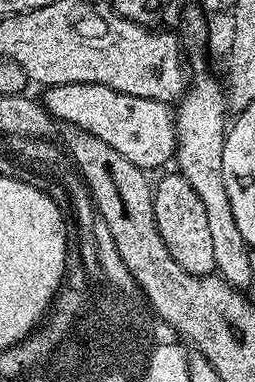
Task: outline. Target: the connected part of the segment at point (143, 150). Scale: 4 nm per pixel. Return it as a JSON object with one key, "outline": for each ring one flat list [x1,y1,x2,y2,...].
{"outline":[[70,83,46,88,41,102,52,119,60,124,68,123,101,137,105,145,113,145,133,165,144,171,154,172,154,167,170,164,175,157,175,116,166,103,158,103,145,97,129,97,109,89,109,85]]}

